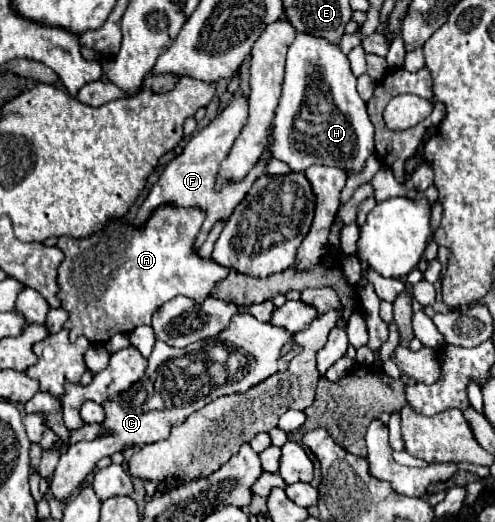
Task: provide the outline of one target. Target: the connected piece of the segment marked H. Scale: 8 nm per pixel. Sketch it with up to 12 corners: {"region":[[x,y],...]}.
{"region":[[296,34],[272,156],[360,174],[374,124],[338,46]]}

